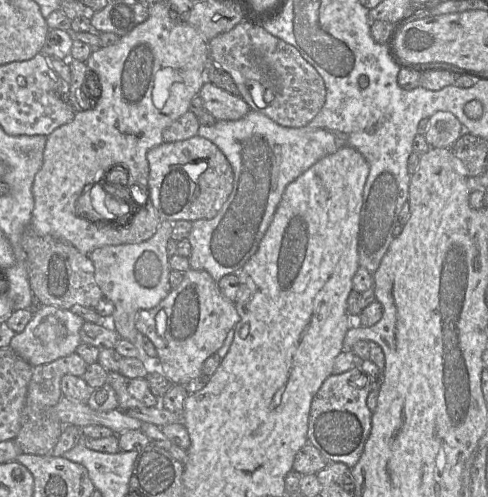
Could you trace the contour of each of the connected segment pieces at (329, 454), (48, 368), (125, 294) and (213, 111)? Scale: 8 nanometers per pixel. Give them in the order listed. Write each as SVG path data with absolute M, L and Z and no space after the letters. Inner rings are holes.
M353 368L338 375L332 373L313 397L308 418L307 439L329 463L340 462L352 469L359 461L371 431L372 412L367 406L369 391L368 377L358 368Z
M76 353L58 358L50 363L33 367L33 373L28 385L25 406L21 412L20 430L14 438L15 444L24 454L40 456L49 455L59 440L64 424L59 420L55 406L63 394L61 379L66 374L82 377L88 364Z
M162 220L156 233L148 240L134 244L123 245L108 245L97 248L89 254L95 268L95 280L100 287L103 296L110 300L114 306L114 312L109 317L110 325L116 330L120 338L130 341L139 350L141 360L146 366L152 367L155 361L147 355L143 343L143 334L139 332L135 326L135 317L140 310L147 310L156 307L170 292L171 285L169 282L170 266L169 255L167 253L167 243L171 238L173 231L173 223L167 220Z
M208 81L204 83L198 96L205 110L216 120L238 120L251 110L239 95L232 95Z

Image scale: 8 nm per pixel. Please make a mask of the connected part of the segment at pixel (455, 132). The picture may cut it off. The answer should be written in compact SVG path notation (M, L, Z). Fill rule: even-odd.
M438 111L428 118L429 127L424 137L430 147L452 148L462 135L462 125L448 111Z

